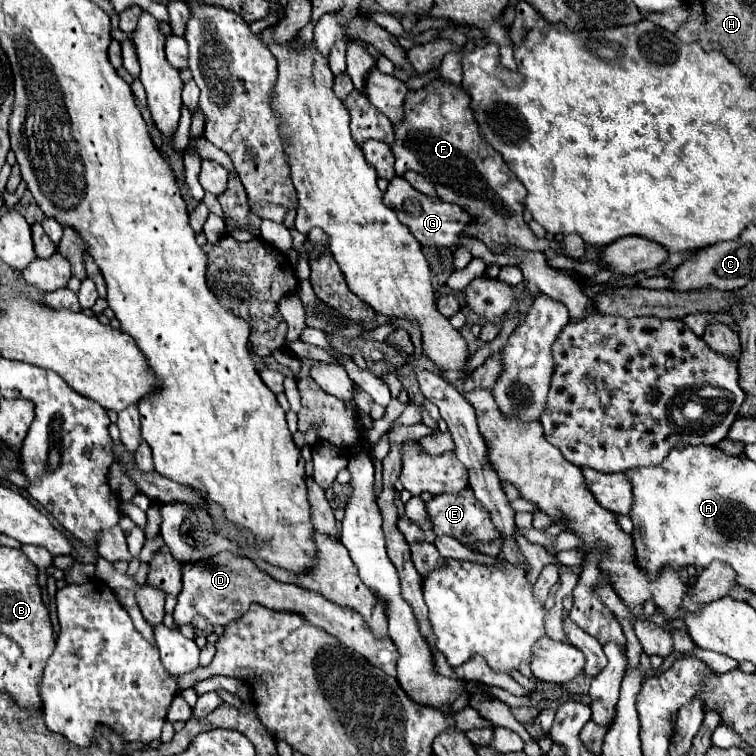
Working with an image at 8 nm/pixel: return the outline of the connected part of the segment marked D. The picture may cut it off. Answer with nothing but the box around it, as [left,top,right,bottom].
[173,552,399,676]

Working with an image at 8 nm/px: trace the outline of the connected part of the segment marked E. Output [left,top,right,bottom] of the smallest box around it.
[427,488,499,544]

